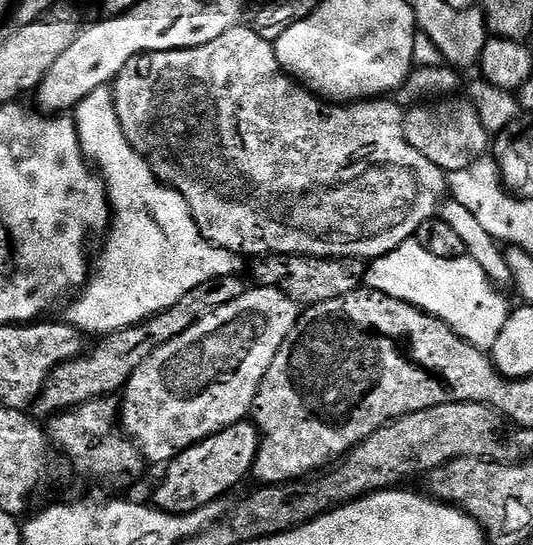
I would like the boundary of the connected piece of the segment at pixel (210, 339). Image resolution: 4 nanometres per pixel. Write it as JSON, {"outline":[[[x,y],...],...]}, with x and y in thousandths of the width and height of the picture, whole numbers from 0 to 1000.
{"outline":[[[475,525],[441,547],[441,554],[426,554],[426,561],[411,561],[411,569],[373,583],[358,606],[343,606],[336,620],[321,620],[321,628],[298,635],[235,703],[223,734],[223,778],[233,798],[255,813],[281,853],[310,855],[343,824],[426,782],[454,776],[473,758],[486,708],[501,679],[508,679],[523,635],[553,606],[559,578],[559,558],[538,539],[520,528]]]}

